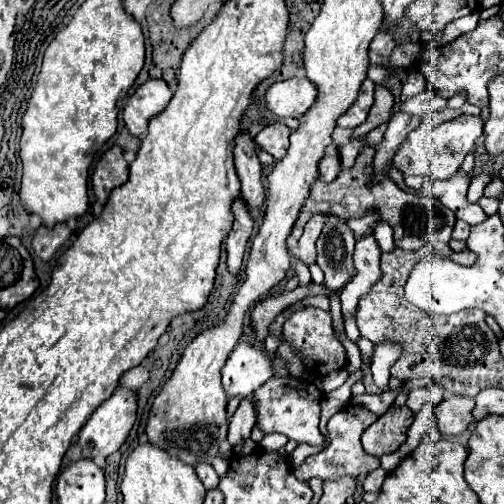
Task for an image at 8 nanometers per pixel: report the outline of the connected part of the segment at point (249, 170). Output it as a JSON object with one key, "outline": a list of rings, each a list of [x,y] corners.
{"outline":[[[240,131],[236,135],[234,165],[236,165],[236,175],[240,179],[240,185],[242,185],[242,197],[244,201],[248,201],[250,209],[256,211],[264,201],[262,165],[256,153],[256,143],[248,135],[248,131]]]}

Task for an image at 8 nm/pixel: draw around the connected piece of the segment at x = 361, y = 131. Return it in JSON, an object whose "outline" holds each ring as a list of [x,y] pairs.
{"outline":[[[376,85],[376,93],[374,93],[374,105],[372,109],[368,111],[368,117],[362,125],[358,125],[354,129],[354,139],[366,139],[366,135],[378,127],[380,123],[388,121],[390,119],[390,113],[392,113],[392,105],[394,105],[394,99],[390,95],[390,91],[384,87],[384,85]]]}

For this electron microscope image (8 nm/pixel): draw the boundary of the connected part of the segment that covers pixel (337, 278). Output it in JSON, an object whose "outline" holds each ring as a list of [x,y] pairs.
{"outline":[[[322,213],[326,217],[324,229],[316,241],[316,263],[324,271],[324,285],[330,291],[342,289],[354,275],[354,233],[346,225],[346,219]]]}

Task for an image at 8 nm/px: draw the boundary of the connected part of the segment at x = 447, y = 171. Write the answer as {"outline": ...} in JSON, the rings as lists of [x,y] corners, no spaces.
{"outline":[[[460,115],[434,127],[434,141],[430,149],[430,175],[434,179],[450,179],[460,169],[464,157],[484,133],[484,119],[480,115]]]}

